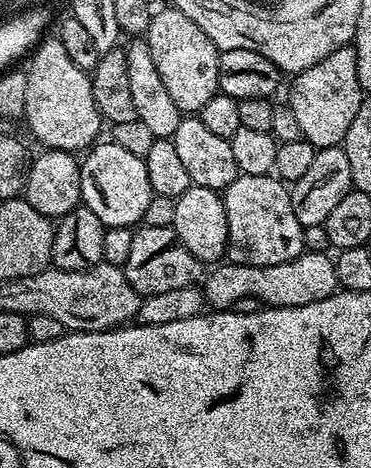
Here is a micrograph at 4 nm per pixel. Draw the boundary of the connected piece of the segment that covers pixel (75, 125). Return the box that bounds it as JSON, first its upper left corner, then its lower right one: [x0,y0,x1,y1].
[22,37,101,153]

